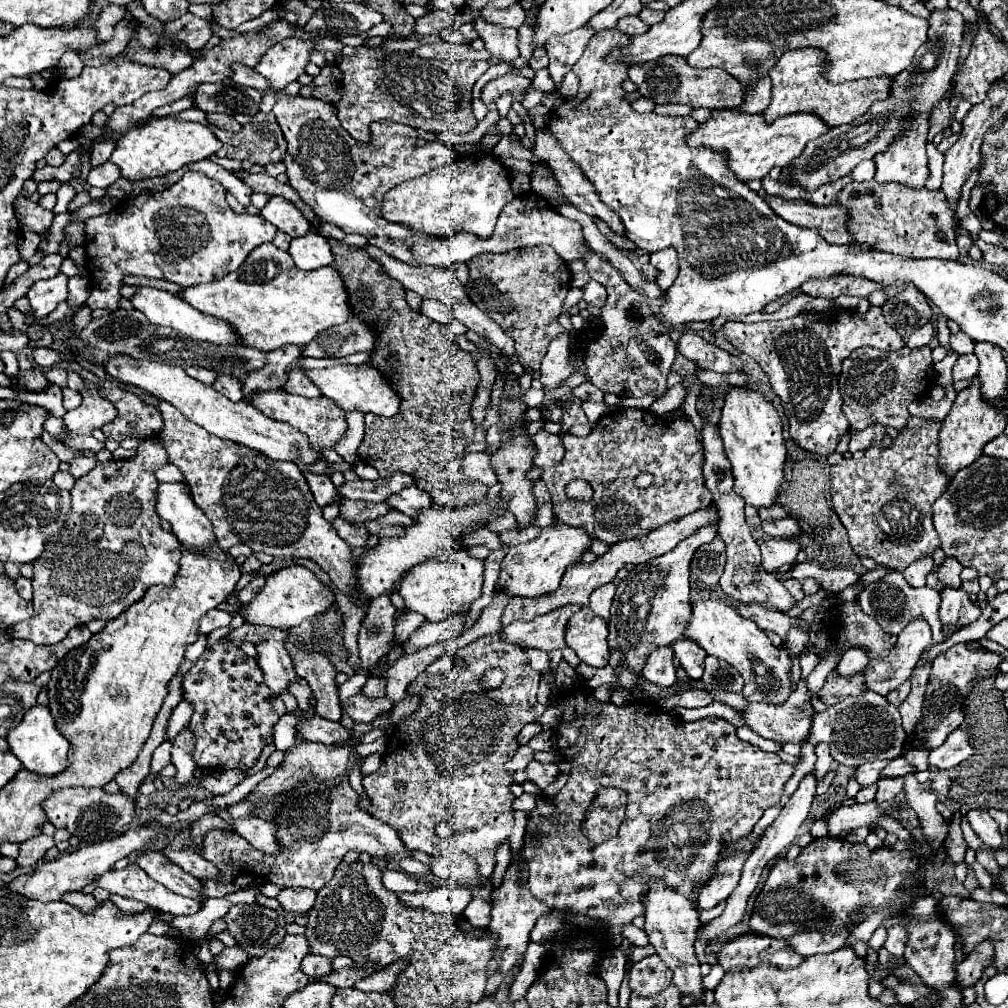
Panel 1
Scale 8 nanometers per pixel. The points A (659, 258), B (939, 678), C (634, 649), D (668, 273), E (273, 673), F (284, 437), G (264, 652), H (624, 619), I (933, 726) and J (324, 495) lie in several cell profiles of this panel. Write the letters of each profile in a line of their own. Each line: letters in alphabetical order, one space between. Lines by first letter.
A D
B I
C H
E G
F
J

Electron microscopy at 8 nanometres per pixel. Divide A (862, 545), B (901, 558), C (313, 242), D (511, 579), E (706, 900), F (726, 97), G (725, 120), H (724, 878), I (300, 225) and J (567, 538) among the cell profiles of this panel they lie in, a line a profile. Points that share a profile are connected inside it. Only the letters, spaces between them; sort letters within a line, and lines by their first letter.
A B
C
D J
E H
F
G
I

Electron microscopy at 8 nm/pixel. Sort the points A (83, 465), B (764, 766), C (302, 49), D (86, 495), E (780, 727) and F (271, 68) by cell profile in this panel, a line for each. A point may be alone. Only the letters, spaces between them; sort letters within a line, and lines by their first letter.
A
B
C F
D
E

